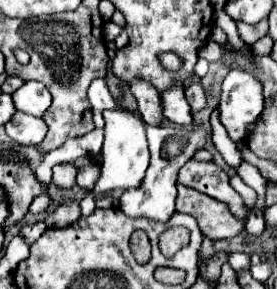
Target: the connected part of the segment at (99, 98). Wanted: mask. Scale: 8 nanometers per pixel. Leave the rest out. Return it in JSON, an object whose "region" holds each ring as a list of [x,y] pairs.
{"region":[[[95,78],[88,88],[88,99],[93,112],[93,121],[97,128],[104,124],[103,111],[107,109],[119,109],[121,107],[112,97],[104,78]]]}

